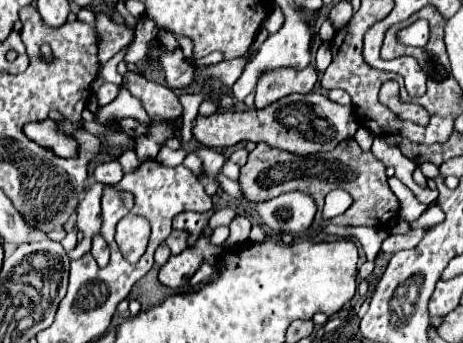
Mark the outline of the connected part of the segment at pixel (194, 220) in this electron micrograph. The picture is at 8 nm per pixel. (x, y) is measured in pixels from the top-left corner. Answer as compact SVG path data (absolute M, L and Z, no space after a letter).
M215 207L209 209L209 213L179 213L175 219L173 219L173 229L185 229L191 233L189 237L189 245L193 245L201 233L203 233L203 227L207 225L209 217L215 213Z

